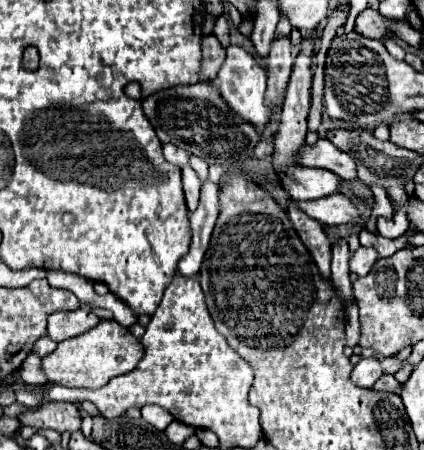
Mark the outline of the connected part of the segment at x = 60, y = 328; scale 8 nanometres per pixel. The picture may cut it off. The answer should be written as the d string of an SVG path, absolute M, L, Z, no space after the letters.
M80 306L78 310L70 312L52 312L48 316L48 336L54 342L62 342L66 338L84 334L86 330L94 328L98 322L100 318L88 306Z

